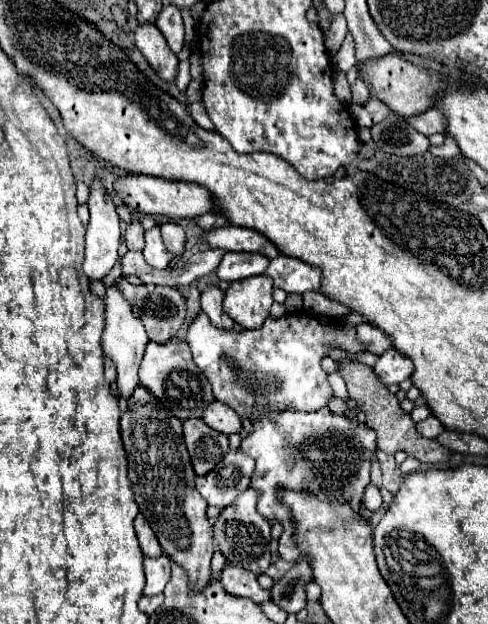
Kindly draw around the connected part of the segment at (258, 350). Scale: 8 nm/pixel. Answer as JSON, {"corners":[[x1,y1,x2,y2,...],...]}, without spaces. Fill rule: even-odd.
{"corners":[[199,312,197,318,191,322,187,330,185,342,191,348,195,366,205,374,209,384,213,386,215,400,231,406,237,414,253,420,255,416,261,416,263,412,269,416,275,410,319,410,327,406,327,398,333,396,331,386,327,384,327,374,321,370,321,358,327,356,329,348,343,348,349,352,361,352,365,350,357,338,355,328,349,326,323,326,329,322,327,318,315,316,315,314,287,314,279,320,267,318,261,328,255,330,233,330,233,332,221,332,215,326,211,326,209,318]]}

